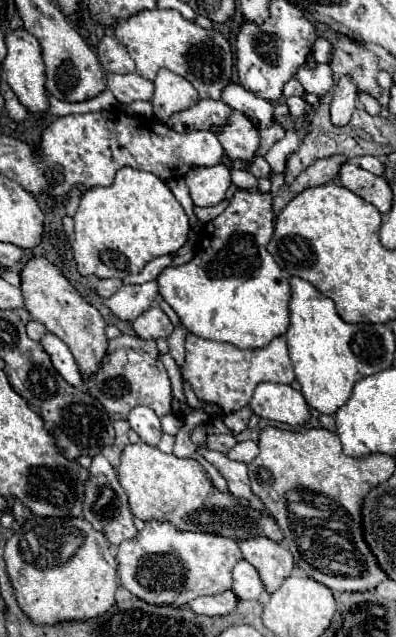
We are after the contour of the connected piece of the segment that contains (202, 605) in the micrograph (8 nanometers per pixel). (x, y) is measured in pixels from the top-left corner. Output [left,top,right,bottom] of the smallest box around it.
[187,590,239,616]

